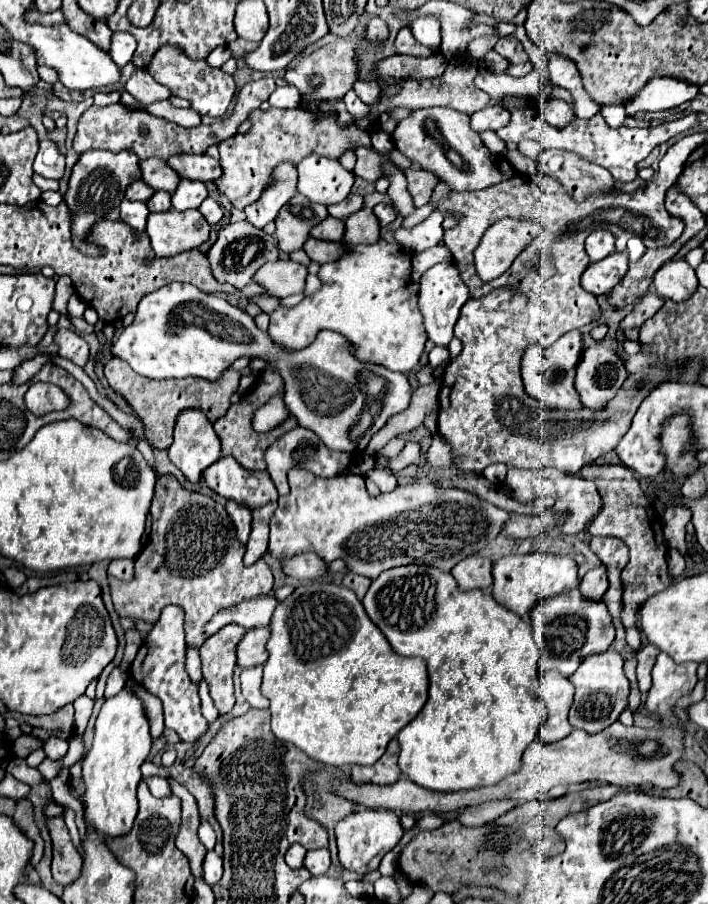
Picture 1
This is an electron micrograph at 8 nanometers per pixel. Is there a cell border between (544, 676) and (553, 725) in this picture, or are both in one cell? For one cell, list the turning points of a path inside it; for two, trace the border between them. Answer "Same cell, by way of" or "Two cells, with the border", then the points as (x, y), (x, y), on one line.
Same cell, by way of (554, 700)

